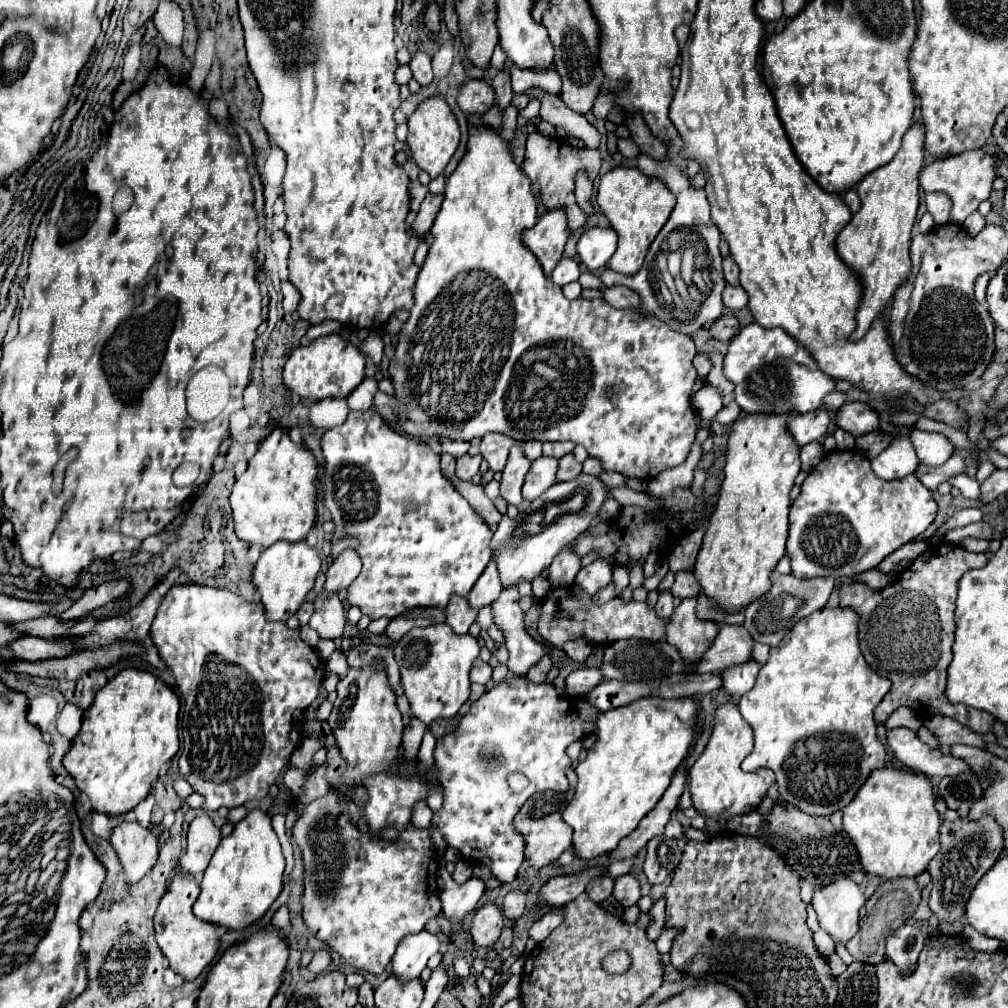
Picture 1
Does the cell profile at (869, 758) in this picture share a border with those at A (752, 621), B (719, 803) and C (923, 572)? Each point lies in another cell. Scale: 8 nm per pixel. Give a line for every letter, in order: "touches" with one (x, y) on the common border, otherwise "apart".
A: touches (796, 623)
B: touches (752, 746)
C: touches (867, 662)

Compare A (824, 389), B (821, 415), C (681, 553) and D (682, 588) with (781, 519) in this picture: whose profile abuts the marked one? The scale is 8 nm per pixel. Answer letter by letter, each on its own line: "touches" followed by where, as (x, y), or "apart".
A: touches (771, 412)
B: touches (790, 433)
C: touches (699, 548)
D: touches (697, 580)

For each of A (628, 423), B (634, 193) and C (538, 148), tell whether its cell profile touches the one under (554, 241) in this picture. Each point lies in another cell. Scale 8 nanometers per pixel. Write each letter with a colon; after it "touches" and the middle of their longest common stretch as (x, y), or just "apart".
A: touches (531, 250)
B: apart
C: touches (566, 216)

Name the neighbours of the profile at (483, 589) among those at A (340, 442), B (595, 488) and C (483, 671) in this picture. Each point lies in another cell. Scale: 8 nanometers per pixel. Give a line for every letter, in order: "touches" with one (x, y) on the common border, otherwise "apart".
A: touches (478, 577)
B: touches (498, 571)
C: apart

